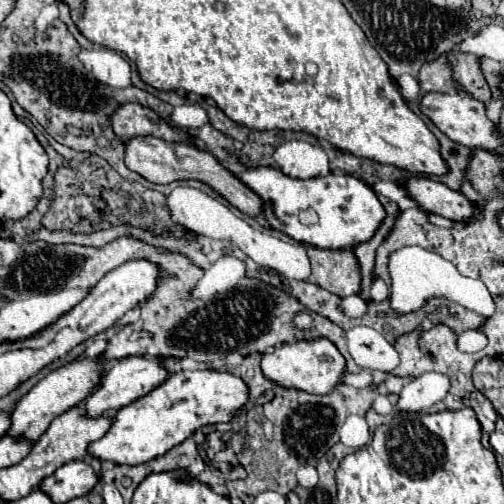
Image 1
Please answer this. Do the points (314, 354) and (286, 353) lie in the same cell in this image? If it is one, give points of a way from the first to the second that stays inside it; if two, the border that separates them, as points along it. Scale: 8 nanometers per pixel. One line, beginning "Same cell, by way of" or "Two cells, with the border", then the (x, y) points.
Same cell, by way of (300, 356)

